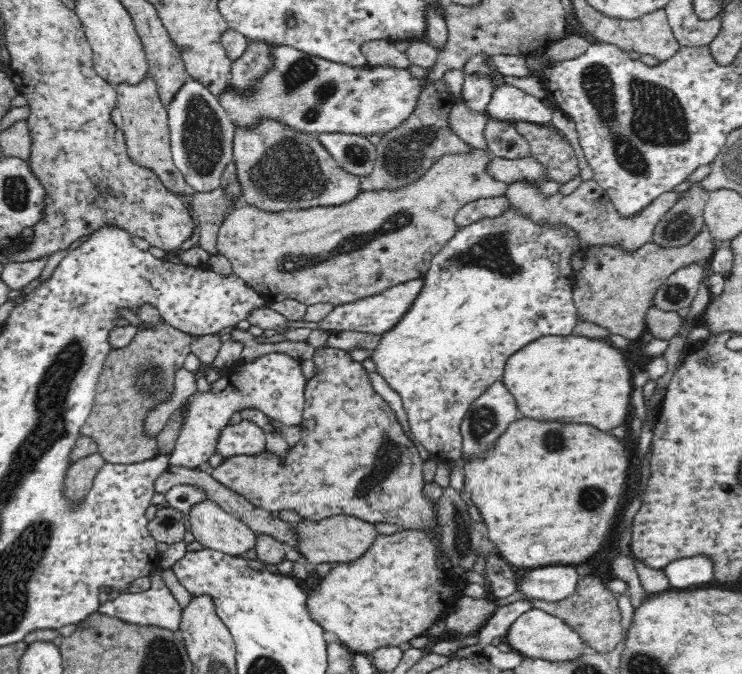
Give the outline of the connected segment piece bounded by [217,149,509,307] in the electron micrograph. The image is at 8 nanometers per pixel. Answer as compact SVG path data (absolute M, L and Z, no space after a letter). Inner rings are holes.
M478 149L472 150L470 154L446 155L444 158L436 160L436 164L432 164L432 168L425 172L421 180L410 184L404 189L361 192L356 196L355 200L336 207L315 207L300 211L270 213L243 203L240 209L228 214L220 225L219 233L217 234L217 252L231 262L233 274L245 280L249 287L262 296L268 304L292 299L299 300L307 306L330 303L335 307L366 298L367 296L380 294L380 292L384 292L387 288L392 288L397 284L423 278L425 272L430 268L432 258L441 252L442 248L446 246L458 230L458 227L455 225L455 217L459 209L463 208L465 204L481 199L505 196L509 185L492 179L487 173L487 162L492 158L490 151L484 152Z

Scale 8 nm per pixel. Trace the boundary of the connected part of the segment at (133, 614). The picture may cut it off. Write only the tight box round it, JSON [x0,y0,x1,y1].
[97,567,182,631]

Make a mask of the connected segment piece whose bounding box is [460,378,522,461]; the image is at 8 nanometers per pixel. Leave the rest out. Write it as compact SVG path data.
M502 378L493 382L472 404L466 412L466 416L461 424L460 430L462 431L462 441L464 441L464 455L463 460L472 460L480 454L484 454L483 450L506 430L510 422L522 418L520 410L516 404L514 395L506 385Z

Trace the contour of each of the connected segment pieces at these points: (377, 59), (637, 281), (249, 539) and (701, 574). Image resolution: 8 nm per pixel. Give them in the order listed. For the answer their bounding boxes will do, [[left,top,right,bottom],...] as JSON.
[[361,40,413,69],[573,225,719,340],[188,500,257,557],[663,555,714,590]]

